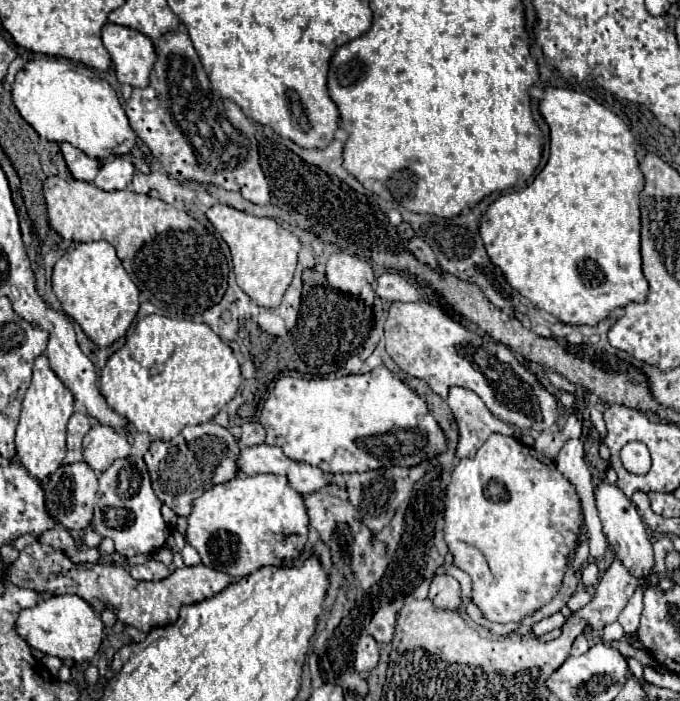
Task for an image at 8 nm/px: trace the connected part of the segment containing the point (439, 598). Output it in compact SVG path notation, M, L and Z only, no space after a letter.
M435 575L435 579L431 581L429 599L441 609L459 609L462 605L459 593L461 589L457 579L453 579L451 575Z

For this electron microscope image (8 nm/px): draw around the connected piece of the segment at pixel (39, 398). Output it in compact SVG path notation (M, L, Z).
M45 355L37 357L35 367L33 367L33 381L23 399L21 419L19 419L17 435L15 435L17 457L33 477L45 479L51 473L55 473L55 469L61 465L65 451L67 451L65 449L65 427L71 415L73 415L71 391L53 373L53 369L49 367L49 359Z

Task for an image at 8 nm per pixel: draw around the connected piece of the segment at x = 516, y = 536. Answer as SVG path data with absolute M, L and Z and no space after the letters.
M491 435L481 449L477 451L477 455L473 459L461 459L459 465L453 469L451 475L451 483L447 485L445 491L445 541L449 551L455 557L455 565L463 571L467 571L471 575L473 581L473 603L485 613L485 617L489 621L495 623L511 623L511 621L521 621L523 617L527 617L527 613L533 613L535 609L543 607L547 601L551 601L551 597L555 597L555 593L559 591L559 585L563 581L563 573L567 571L567 553L571 553L571 549L575 545L579 545L583 539L587 539L587 533L579 533L579 525L583 523L583 515L581 515L581 503L579 503L579 495L575 491L575 487L557 471L555 463L547 457L541 457L533 447L523 445L521 441L517 441L515 437L505 437L505 435Z

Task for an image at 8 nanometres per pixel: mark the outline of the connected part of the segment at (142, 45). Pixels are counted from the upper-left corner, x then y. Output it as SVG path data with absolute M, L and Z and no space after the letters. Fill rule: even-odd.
M115 23L103 25L101 39L111 55L117 81L131 87L147 87L155 63L153 41L135 29Z

